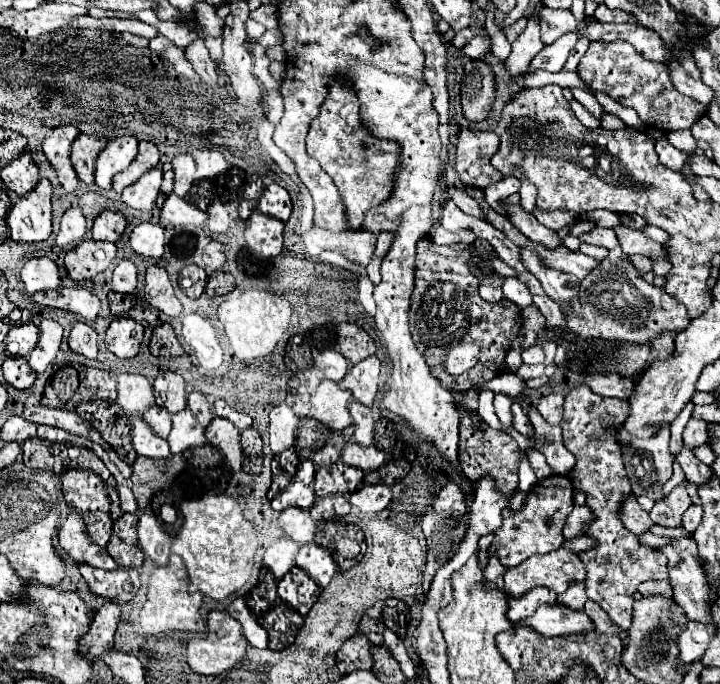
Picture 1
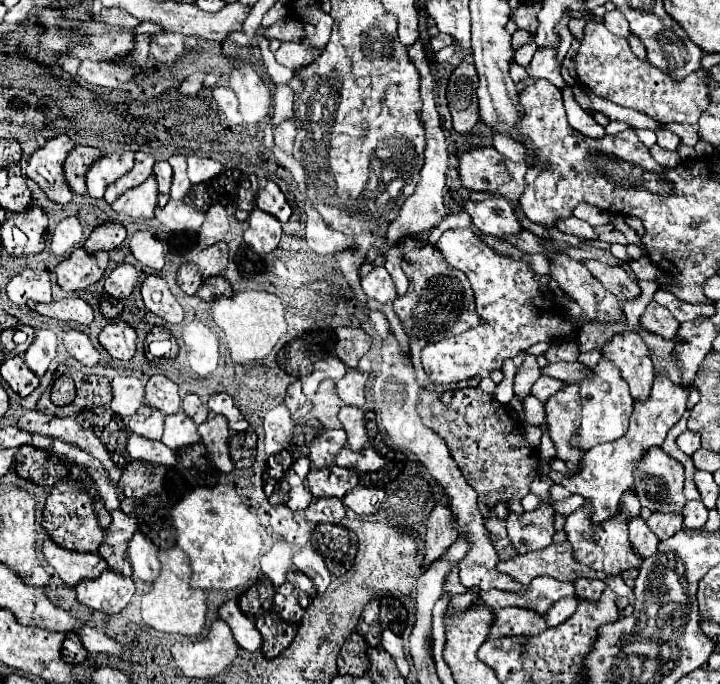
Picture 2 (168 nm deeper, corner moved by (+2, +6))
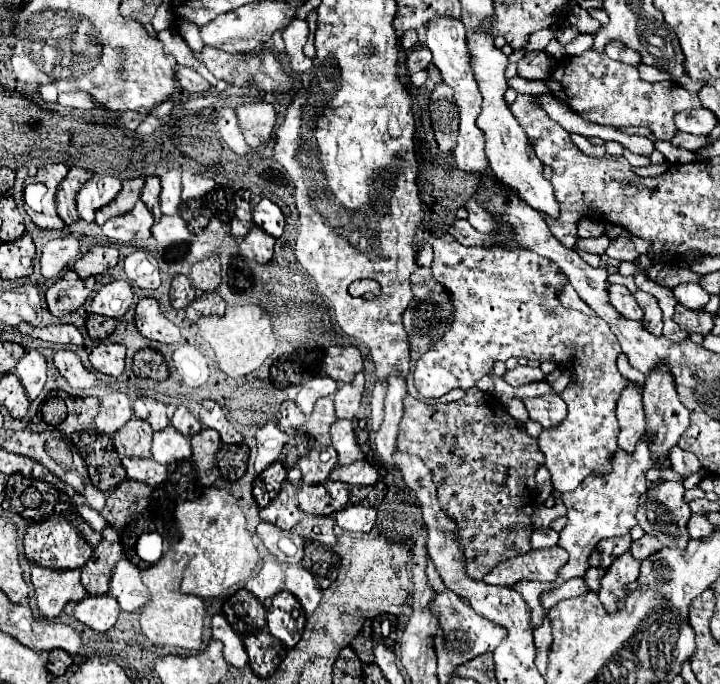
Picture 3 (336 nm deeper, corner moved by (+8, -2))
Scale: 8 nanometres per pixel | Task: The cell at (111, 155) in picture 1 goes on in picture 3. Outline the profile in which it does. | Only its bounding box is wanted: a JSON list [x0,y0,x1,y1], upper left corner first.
[78,177,120,223]

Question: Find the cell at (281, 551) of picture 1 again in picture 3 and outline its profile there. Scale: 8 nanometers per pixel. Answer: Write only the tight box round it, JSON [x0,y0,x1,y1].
[246,559,284,601]

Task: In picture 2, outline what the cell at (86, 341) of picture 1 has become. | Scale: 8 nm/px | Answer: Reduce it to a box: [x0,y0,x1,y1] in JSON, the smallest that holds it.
[64,329,100,365]

